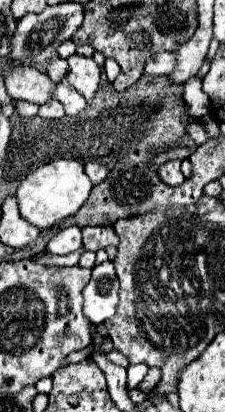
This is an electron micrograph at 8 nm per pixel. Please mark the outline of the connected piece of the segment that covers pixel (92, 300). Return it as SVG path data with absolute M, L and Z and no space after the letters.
M105 261L93 267L91 281L83 289L83 297L85 297L83 311L93 325L101 325L115 315L115 309L119 303L117 289L119 289L119 283L111 261Z

